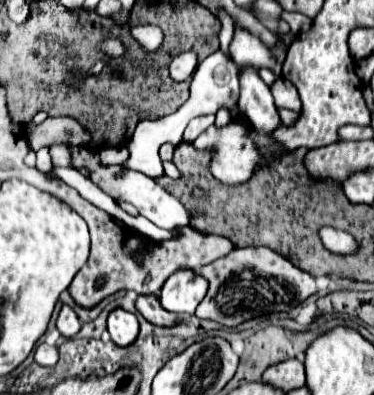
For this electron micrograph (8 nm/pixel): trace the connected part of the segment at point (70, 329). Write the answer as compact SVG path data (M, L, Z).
M62 306L60 316L58 316L58 320L56 320L56 328L60 330L62 336L72 338L74 334L78 334L78 330L82 328L82 324L80 324L76 312L74 312L70 306Z

